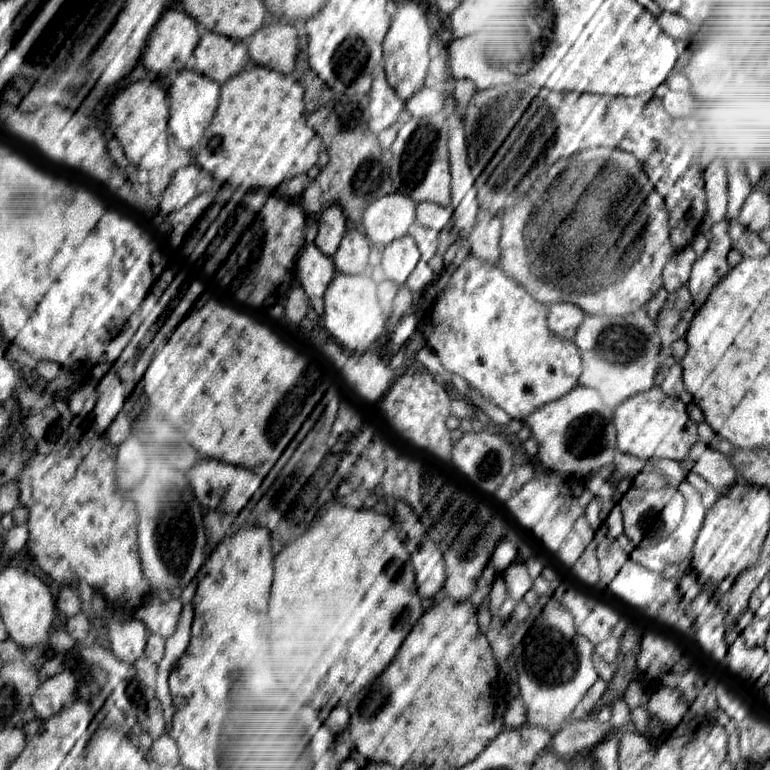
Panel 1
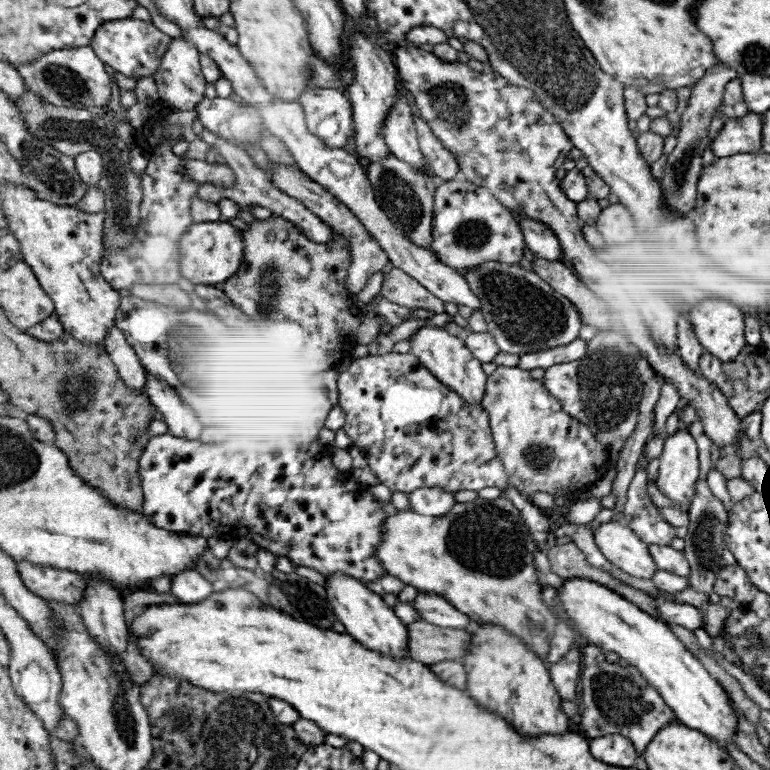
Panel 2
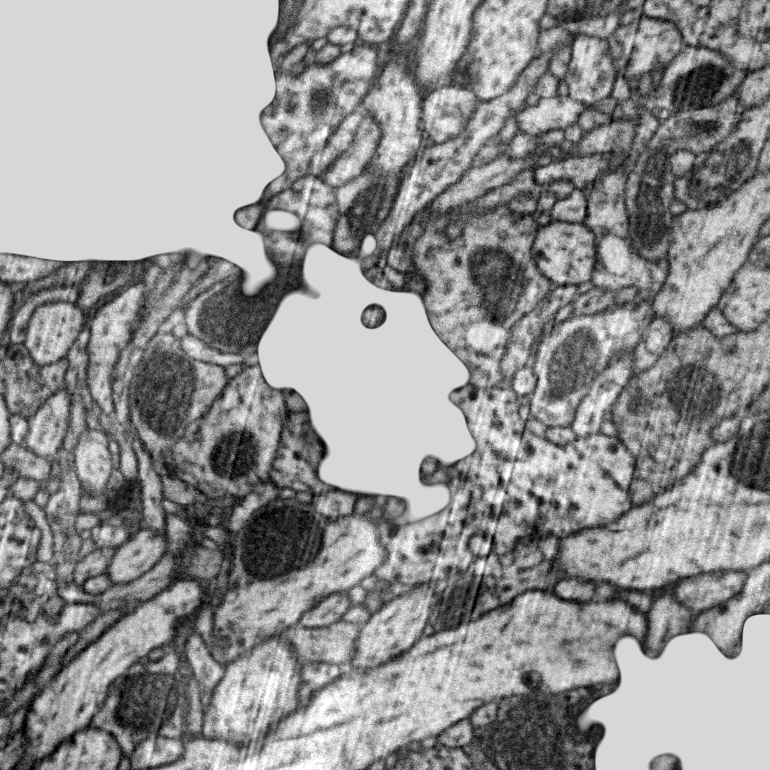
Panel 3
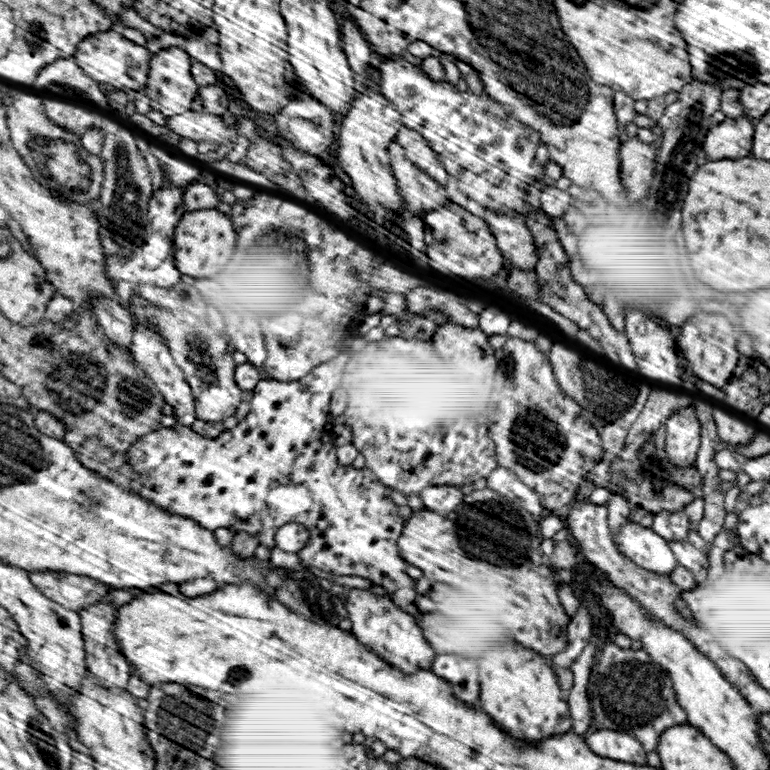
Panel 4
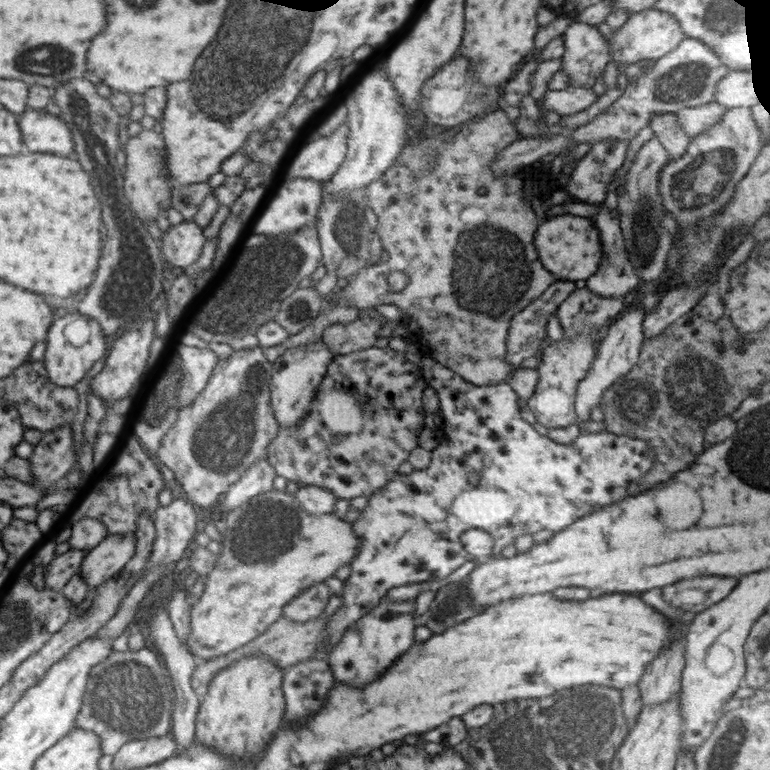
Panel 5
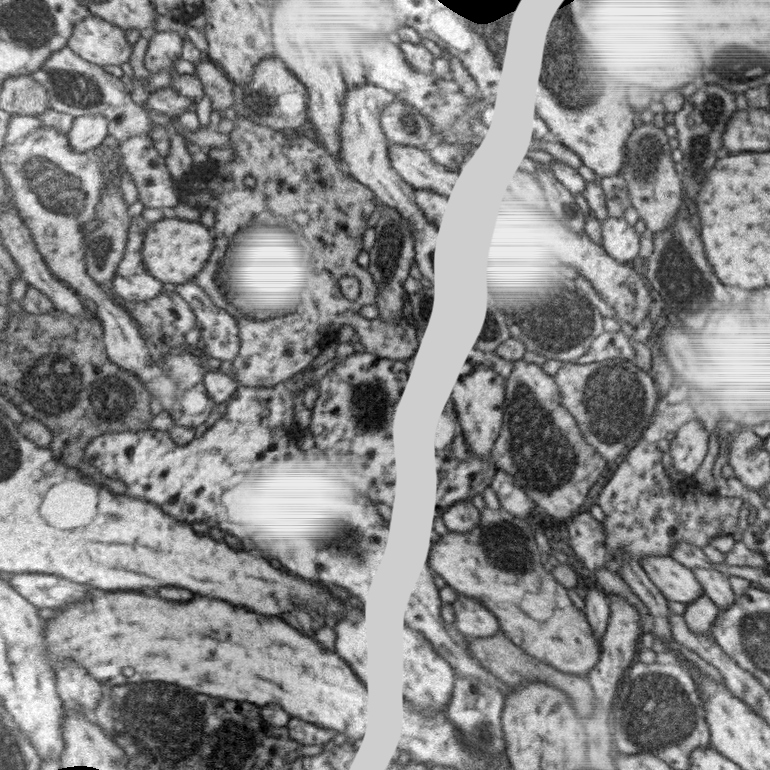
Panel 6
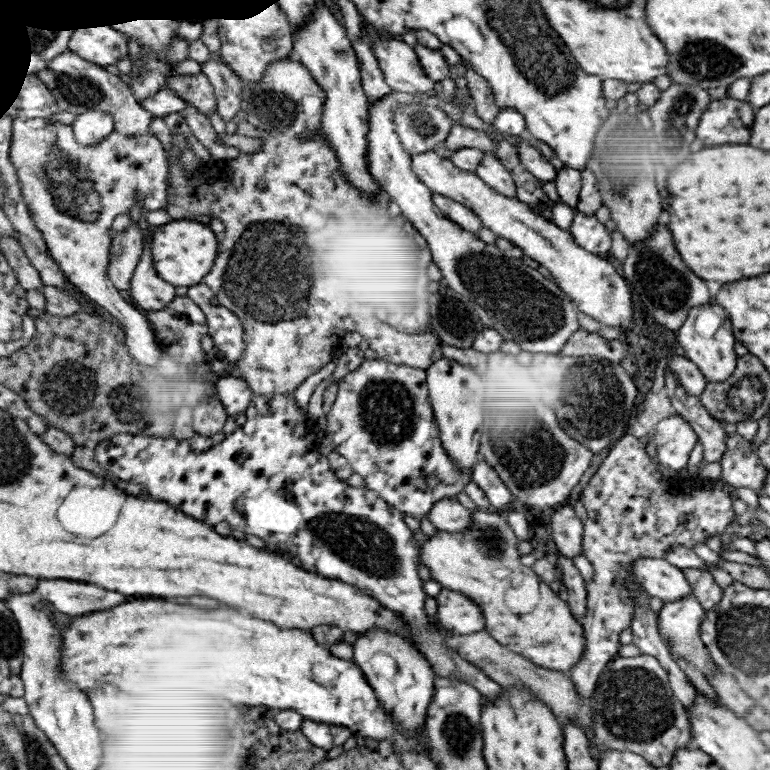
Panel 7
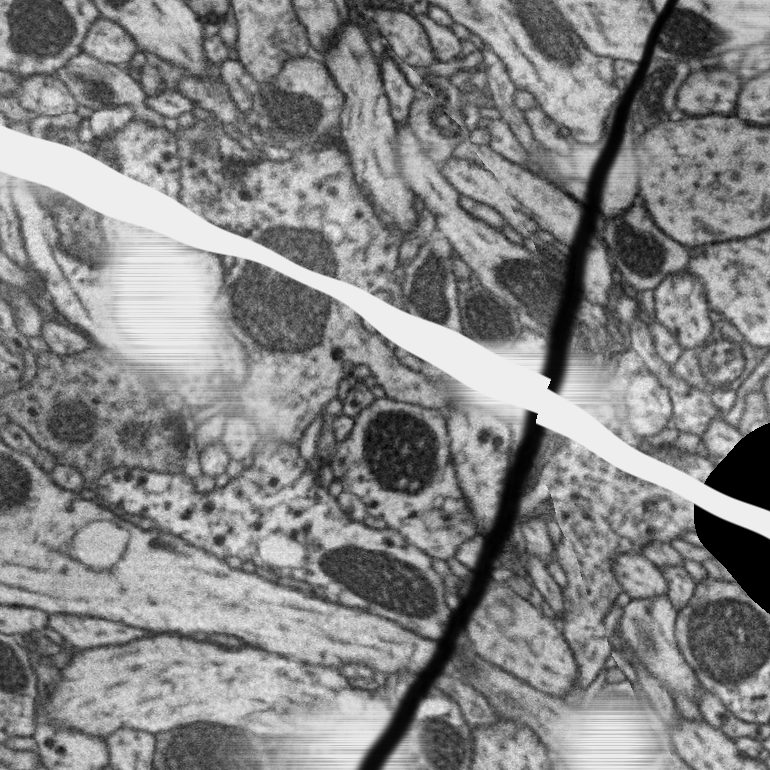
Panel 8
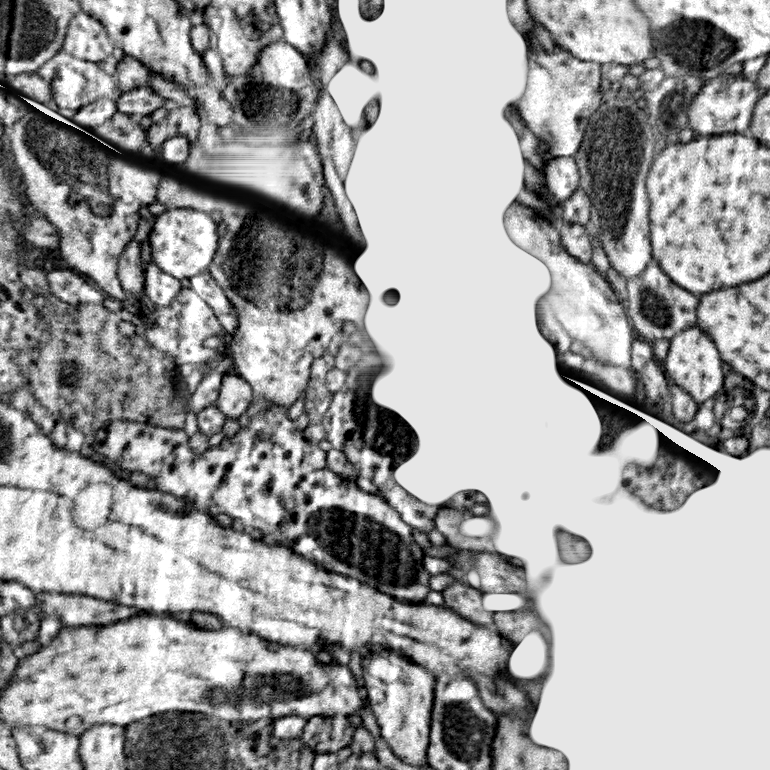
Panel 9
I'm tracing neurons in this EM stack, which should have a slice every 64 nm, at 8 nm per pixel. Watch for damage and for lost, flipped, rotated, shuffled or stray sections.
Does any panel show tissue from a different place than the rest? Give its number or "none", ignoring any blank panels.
1

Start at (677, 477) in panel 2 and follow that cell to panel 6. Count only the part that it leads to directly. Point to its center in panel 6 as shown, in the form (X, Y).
(689, 446)

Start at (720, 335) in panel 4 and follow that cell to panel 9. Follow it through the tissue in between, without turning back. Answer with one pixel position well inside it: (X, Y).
(693, 361)

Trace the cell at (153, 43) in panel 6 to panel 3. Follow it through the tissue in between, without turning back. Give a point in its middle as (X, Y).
(589, 75)

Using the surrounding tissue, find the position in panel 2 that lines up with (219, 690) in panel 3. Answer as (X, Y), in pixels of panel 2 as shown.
(550, 690)

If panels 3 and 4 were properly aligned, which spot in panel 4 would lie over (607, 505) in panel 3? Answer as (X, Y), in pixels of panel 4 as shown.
(165, 499)

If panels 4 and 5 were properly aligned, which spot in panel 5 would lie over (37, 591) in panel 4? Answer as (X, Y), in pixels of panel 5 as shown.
(732, 593)

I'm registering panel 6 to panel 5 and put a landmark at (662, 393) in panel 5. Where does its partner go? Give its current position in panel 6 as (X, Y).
(85, 390)

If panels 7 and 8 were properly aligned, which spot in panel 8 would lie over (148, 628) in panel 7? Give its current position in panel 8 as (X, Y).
(164, 663)

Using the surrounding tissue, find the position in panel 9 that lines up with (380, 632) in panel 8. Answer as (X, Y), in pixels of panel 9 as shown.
(356, 601)

